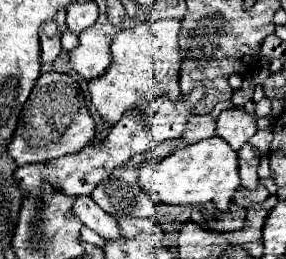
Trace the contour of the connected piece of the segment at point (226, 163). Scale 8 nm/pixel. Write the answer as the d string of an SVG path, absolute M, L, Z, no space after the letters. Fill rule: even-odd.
M213 136L175 149L171 155L155 163L145 163L139 167L139 185L149 191L161 203L173 205L213 205L227 211L233 203L233 195L241 189L239 181L239 157L223 141Z

